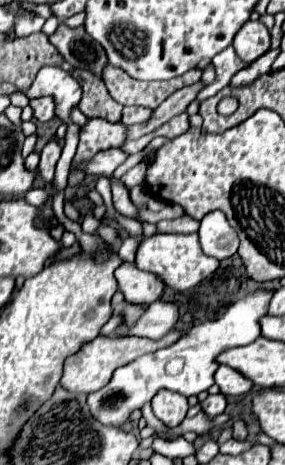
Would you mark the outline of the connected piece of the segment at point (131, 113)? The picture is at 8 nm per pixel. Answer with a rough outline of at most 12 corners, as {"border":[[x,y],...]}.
{"border":[[126,106],[122,122],[126,126],[143,123],[153,110]]}

